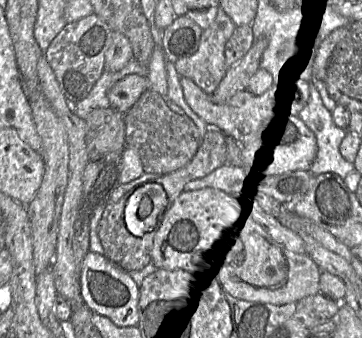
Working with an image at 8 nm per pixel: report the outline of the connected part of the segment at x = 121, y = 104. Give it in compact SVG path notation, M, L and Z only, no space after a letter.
M127 74L108 90L110 107L124 114L148 89L148 79L139 74Z

